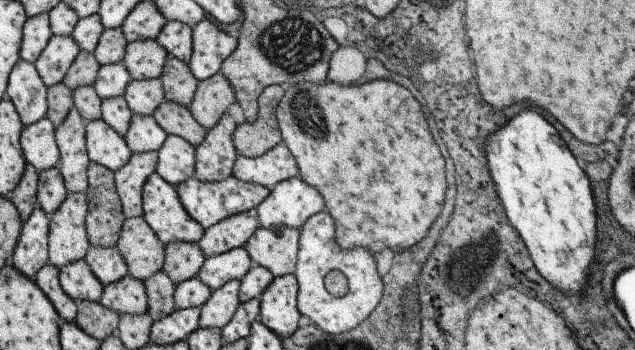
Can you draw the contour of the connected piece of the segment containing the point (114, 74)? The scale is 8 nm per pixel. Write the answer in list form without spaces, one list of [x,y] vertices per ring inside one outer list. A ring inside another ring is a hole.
[[[122,62],[103,65],[99,67],[93,89],[102,100],[121,97],[131,81],[131,75]]]

